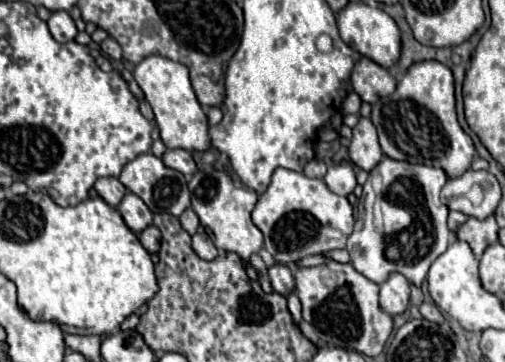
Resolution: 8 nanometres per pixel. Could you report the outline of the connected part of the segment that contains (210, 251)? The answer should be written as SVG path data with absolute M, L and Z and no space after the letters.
M196 233L192 237L192 249L204 261L214 261L218 257L218 249L214 247L214 243L210 241L210 237L206 233Z

